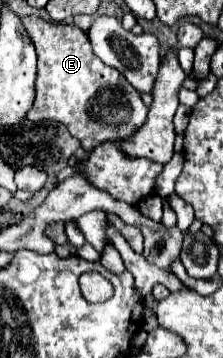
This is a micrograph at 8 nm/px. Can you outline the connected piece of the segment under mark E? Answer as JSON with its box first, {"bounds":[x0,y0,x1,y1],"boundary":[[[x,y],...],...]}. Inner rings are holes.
{"bounds":[22,16,148,152],"boundary":[[[26,16],[22,20],[26,34],[30,36],[36,54],[38,54],[38,76],[36,76],[36,100],[34,106],[28,112],[28,120],[56,120],[64,124],[74,138],[78,138],[84,152],[94,150],[102,142],[124,142],[130,138],[144,122],[148,108],[142,104],[140,94],[124,80],[118,70],[106,66],[92,50],[90,38],[76,26],[62,26],[62,24],[50,24],[46,20],[40,20],[36,16]]]}

